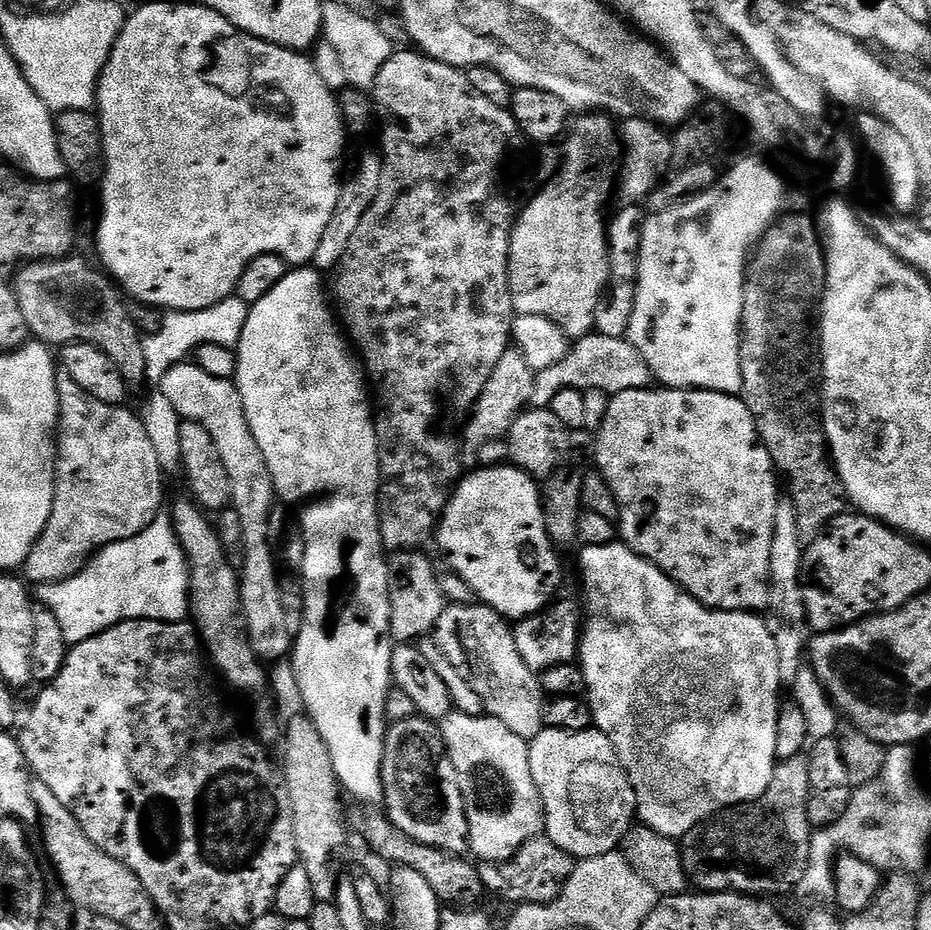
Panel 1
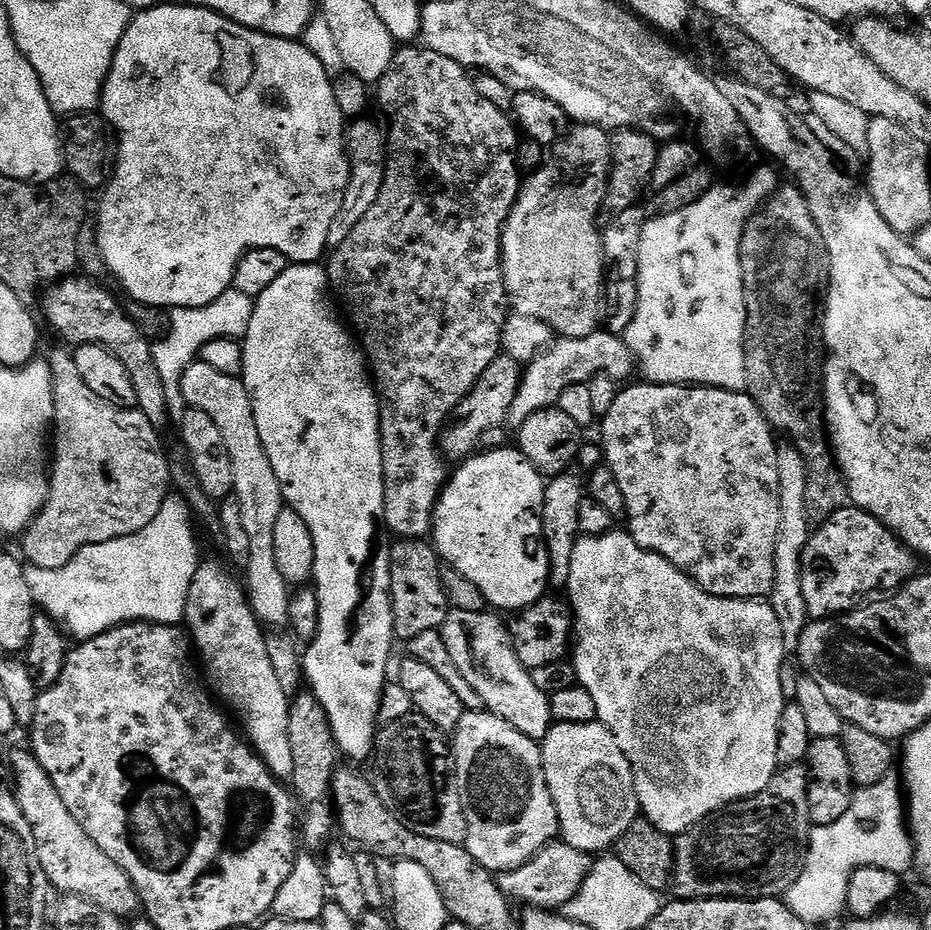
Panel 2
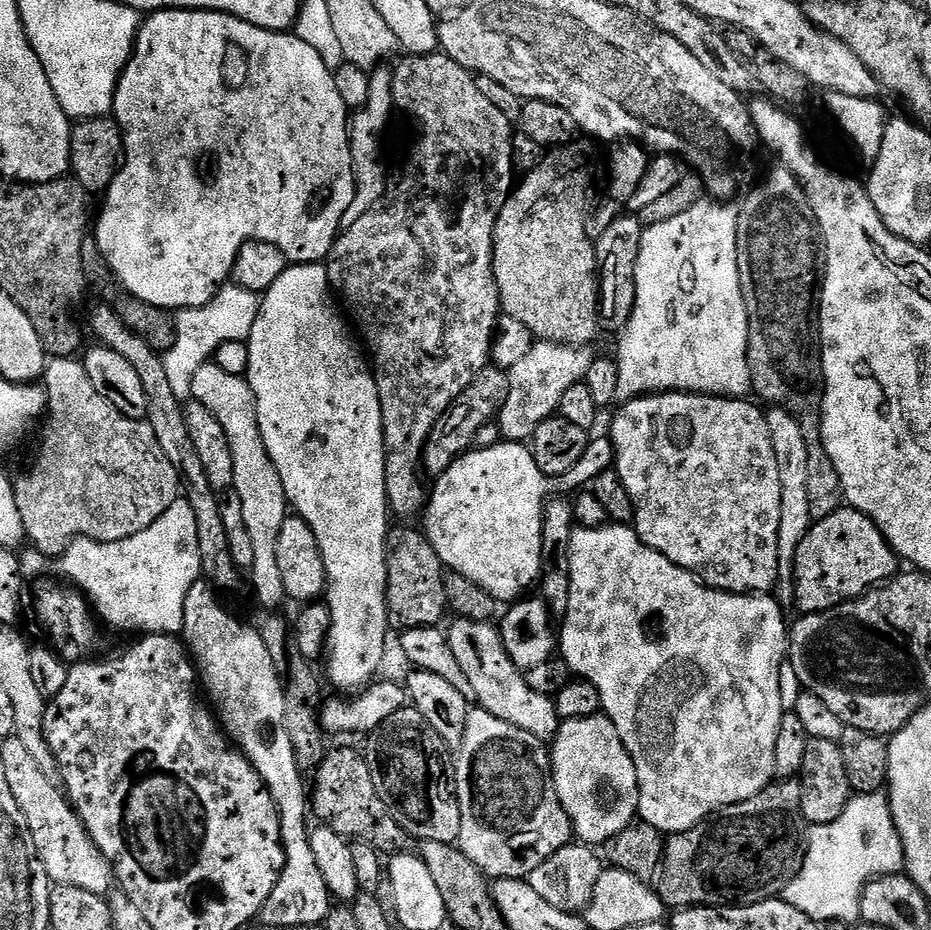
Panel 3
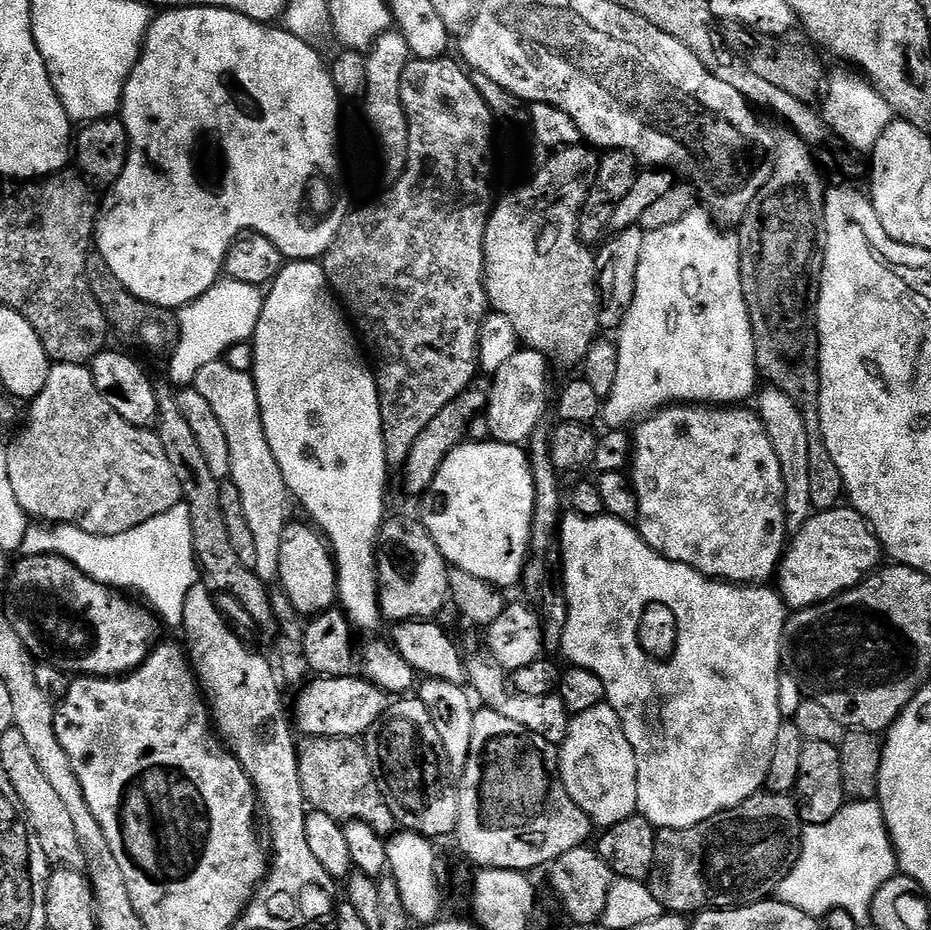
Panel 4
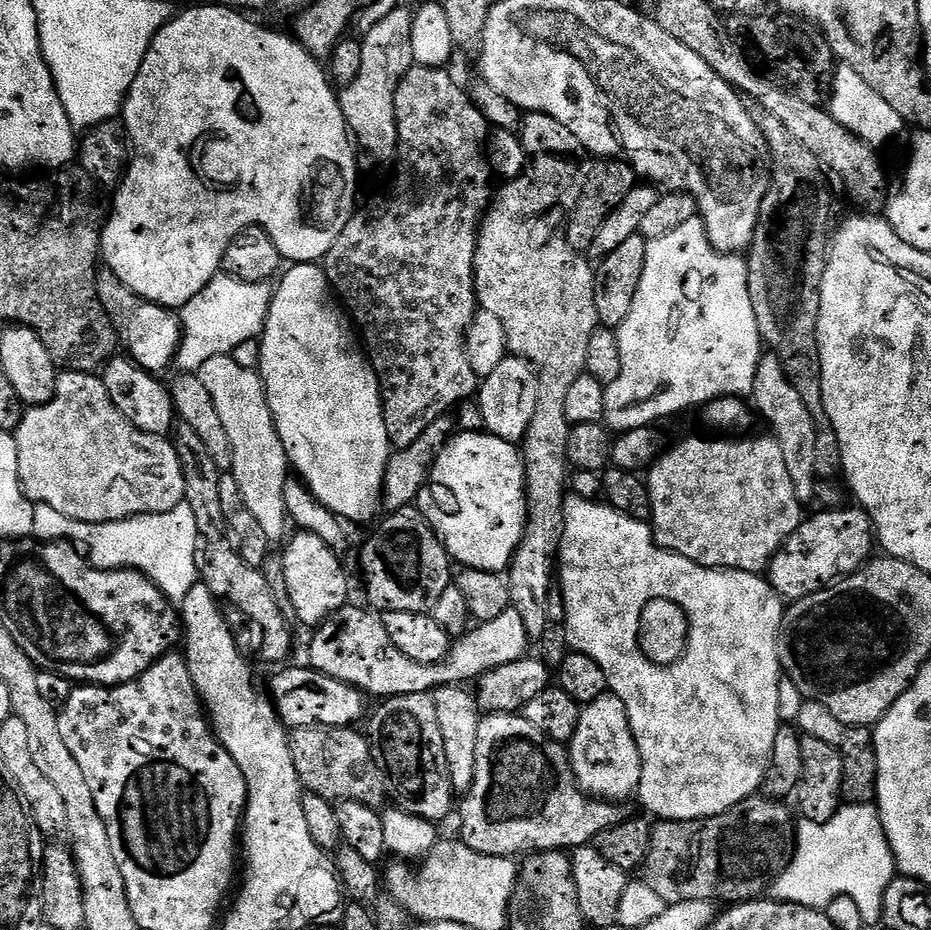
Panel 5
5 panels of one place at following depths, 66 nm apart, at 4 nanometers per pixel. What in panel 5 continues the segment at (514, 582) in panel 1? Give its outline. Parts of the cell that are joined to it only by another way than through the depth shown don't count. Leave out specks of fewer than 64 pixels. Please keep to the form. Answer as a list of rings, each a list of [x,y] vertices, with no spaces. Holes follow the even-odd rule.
[[[487,431],[460,432],[436,455],[430,484],[430,523],[449,557],[465,568],[503,573],[512,563],[528,520],[521,449]]]

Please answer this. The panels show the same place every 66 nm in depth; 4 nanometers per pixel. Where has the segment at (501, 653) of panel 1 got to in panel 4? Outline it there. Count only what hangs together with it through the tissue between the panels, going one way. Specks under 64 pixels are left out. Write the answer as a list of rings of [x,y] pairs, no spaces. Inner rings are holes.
[[[491,654],[483,655],[472,657],[469,655],[466,660],[468,684],[478,700],[478,695],[480,695],[481,701],[479,700],[479,703],[483,707],[502,714],[502,718],[510,718],[510,722],[518,722],[518,726],[526,726],[526,730],[540,735],[541,738],[546,738],[546,742],[557,746],[563,744],[568,733],[570,713],[562,702],[560,695],[531,696],[516,691],[512,686],[509,673],[504,671],[504,667],[497,662],[495,656]]]

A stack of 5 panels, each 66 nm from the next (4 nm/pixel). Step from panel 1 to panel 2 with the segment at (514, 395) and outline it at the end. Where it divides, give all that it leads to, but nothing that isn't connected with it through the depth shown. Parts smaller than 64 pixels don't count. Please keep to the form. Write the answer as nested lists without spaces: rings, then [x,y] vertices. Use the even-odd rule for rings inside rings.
[[[499,355],[482,370],[482,378],[462,398],[462,402],[452,411],[450,423],[445,427],[438,443],[440,451],[449,461],[463,462],[479,449],[480,439],[485,430],[494,430],[507,421],[510,406],[514,406],[514,394],[518,394],[522,366],[506,355]]]

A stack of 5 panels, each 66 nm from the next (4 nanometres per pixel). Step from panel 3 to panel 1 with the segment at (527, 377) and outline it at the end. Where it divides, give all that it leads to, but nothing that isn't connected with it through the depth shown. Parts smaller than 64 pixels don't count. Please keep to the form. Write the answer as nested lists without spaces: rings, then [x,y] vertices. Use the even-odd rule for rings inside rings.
[[[589,334],[579,337],[569,347],[566,358],[554,362],[549,368],[537,371],[531,403],[537,408],[547,408],[551,405],[554,394],[558,394],[558,390],[567,388],[581,390],[598,388],[603,392],[615,394],[622,390],[649,387],[653,380],[652,367],[649,366],[643,353],[633,346],[631,340],[623,336]]]

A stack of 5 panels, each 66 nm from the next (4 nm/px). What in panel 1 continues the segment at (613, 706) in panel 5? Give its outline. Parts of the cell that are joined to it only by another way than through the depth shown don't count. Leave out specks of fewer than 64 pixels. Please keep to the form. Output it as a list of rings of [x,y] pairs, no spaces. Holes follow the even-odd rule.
[[[545,727],[543,732],[539,732],[539,734],[530,741],[528,749],[530,750],[530,768],[534,774],[534,782],[538,782],[538,790],[540,791],[542,806],[544,807],[544,832],[546,833],[547,839],[552,840],[554,846],[566,850],[566,854],[570,854],[577,861],[589,860],[590,858],[601,856],[607,852],[617,851],[617,849],[621,847],[624,835],[628,832],[629,828],[633,827],[638,813],[636,810],[636,791],[630,782],[630,778],[626,774],[624,763],[618,758],[618,754],[610,742],[610,738],[606,738],[606,734],[602,734],[599,730],[567,732],[566,730]]]

